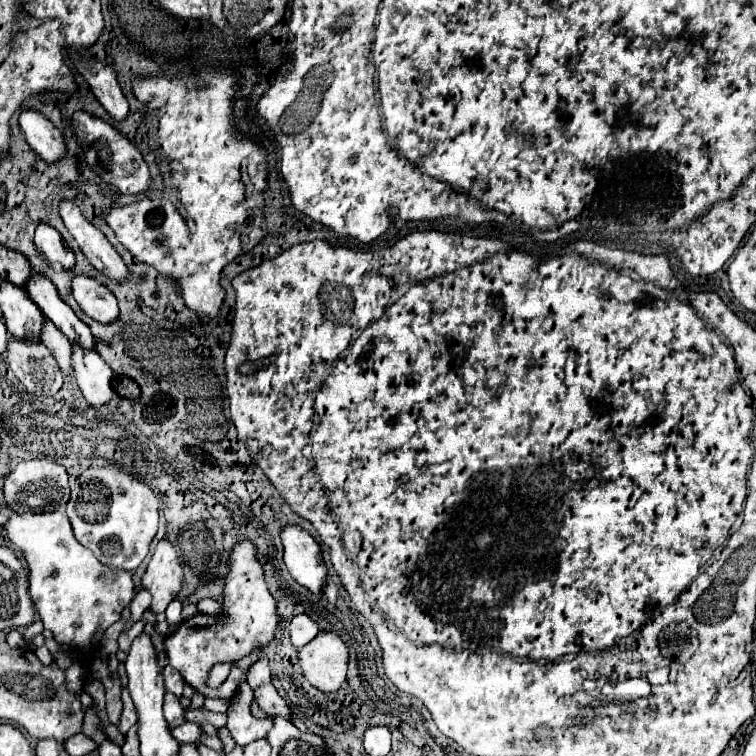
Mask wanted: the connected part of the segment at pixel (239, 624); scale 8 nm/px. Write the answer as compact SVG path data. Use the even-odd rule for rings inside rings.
M238 542L232 552L230 560L230 574L224 582L224 602L222 602L222 616L206 616L196 614L190 620L184 620L178 630L166 638L166 654L170 658L170 664L182 674L184 682L190 684L194 690L208 698L222 698L232 700L236 696L236 690L240 682L246 680L248 672L232 666L226 682L220 688L208 688L206 680L210 674L210 668L218 662L230 662L236 664L242 656L246 656L252 648L266 646L274 630L278 626L278 614L276 614L276 602L272 594L268 592L268 586L264 582L264 572L260 562L256 560L256 548L252 542ZM216 624L216 632L210 632L210 626Z

